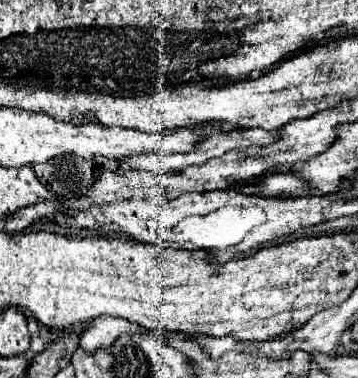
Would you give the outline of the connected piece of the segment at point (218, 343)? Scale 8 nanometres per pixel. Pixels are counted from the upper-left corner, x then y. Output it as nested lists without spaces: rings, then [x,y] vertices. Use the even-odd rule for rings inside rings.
[[[196,337],[196,341],[206,349],[206,353],[212,357],[212,359],[218,359],[224,351],[230,351],[234,349],[240,341],[232,339],[232,337],[224,337],[224,339],[208,339],[208,337]]]

